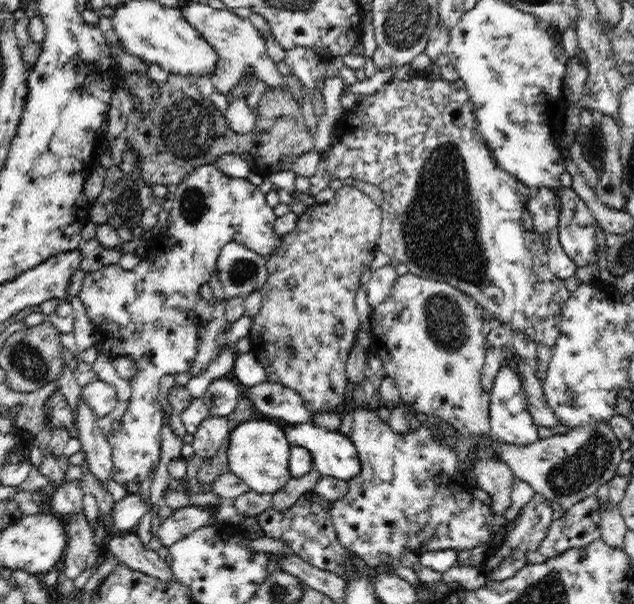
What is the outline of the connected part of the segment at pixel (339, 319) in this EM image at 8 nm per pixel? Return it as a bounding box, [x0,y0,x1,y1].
[248,185,381,413]

